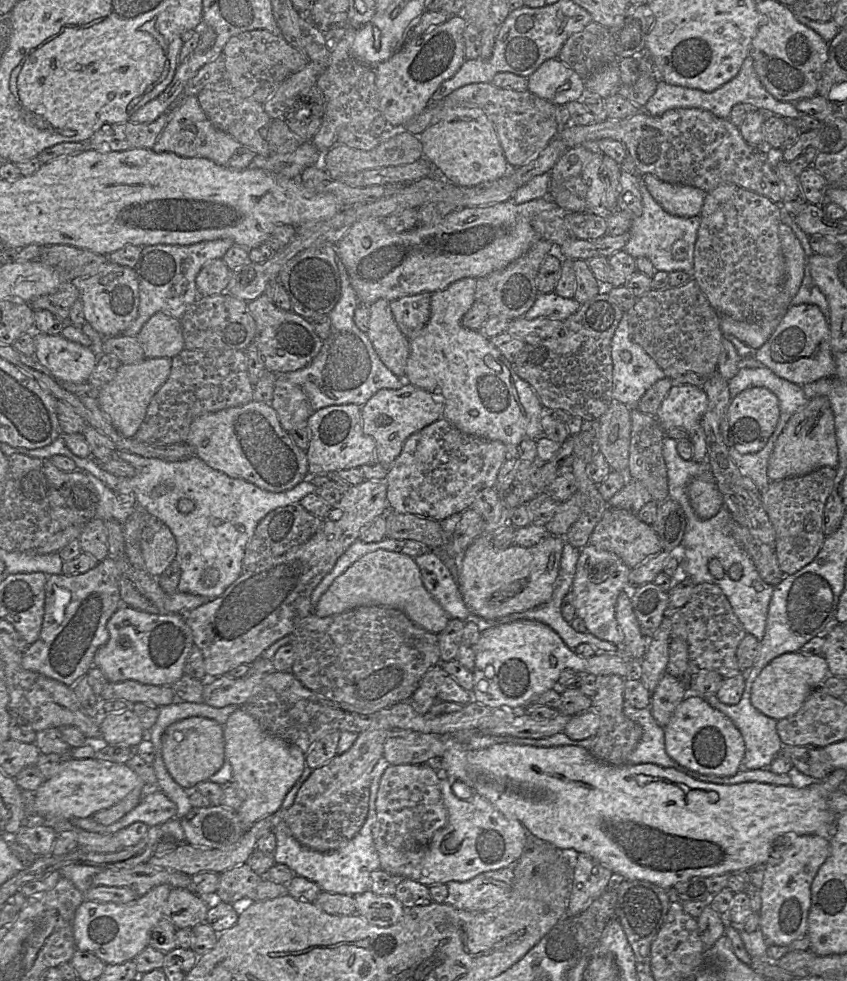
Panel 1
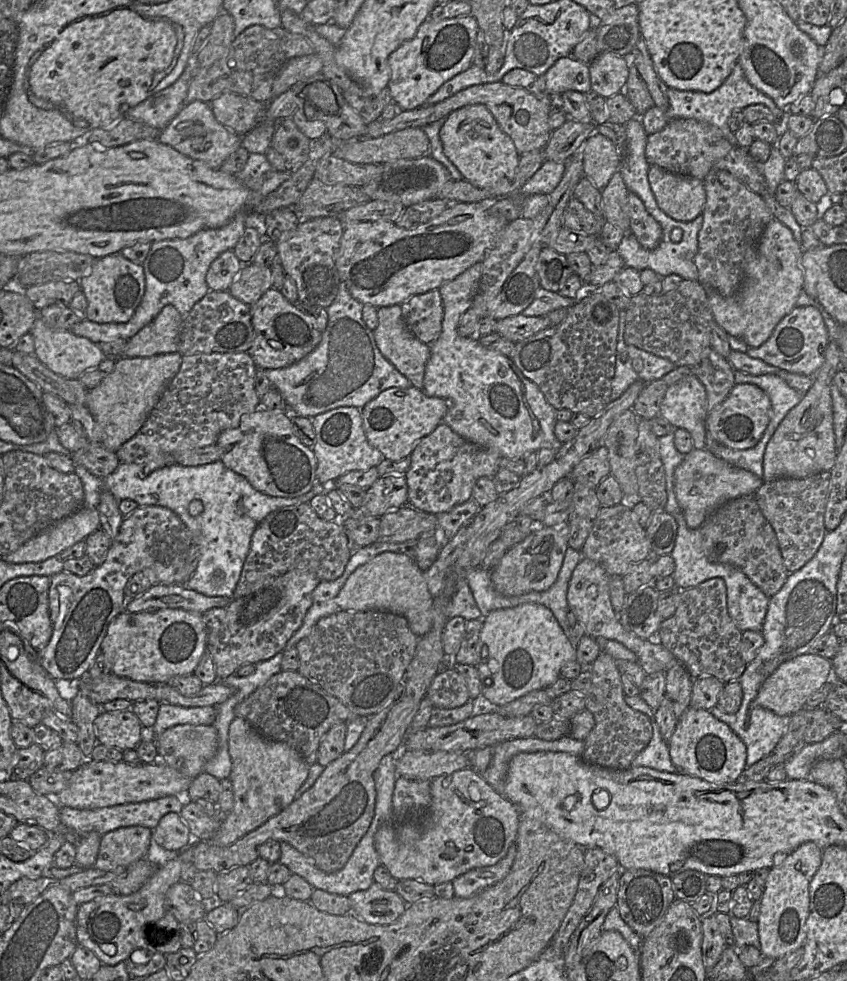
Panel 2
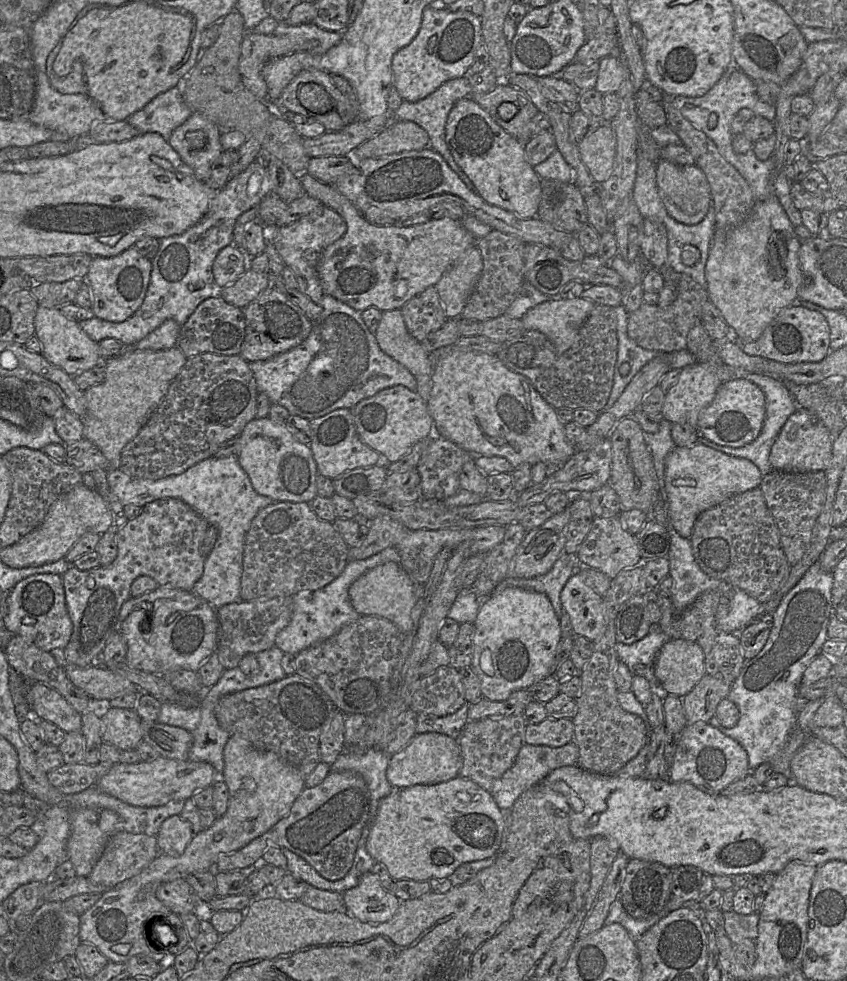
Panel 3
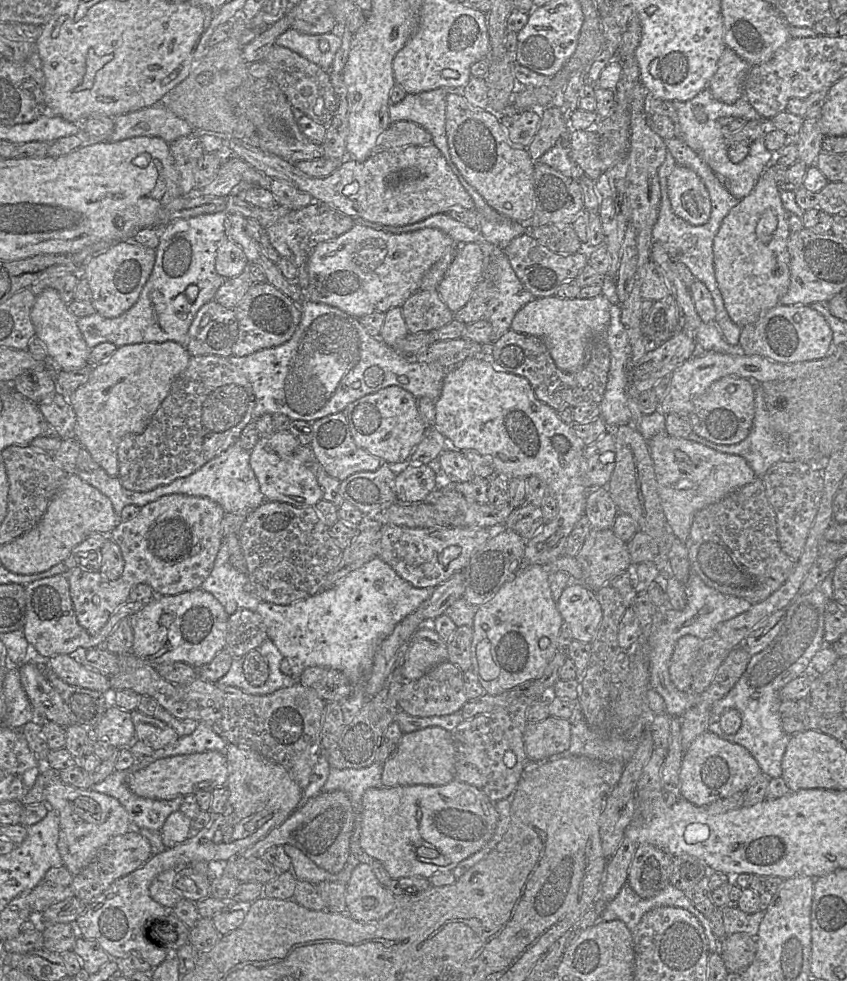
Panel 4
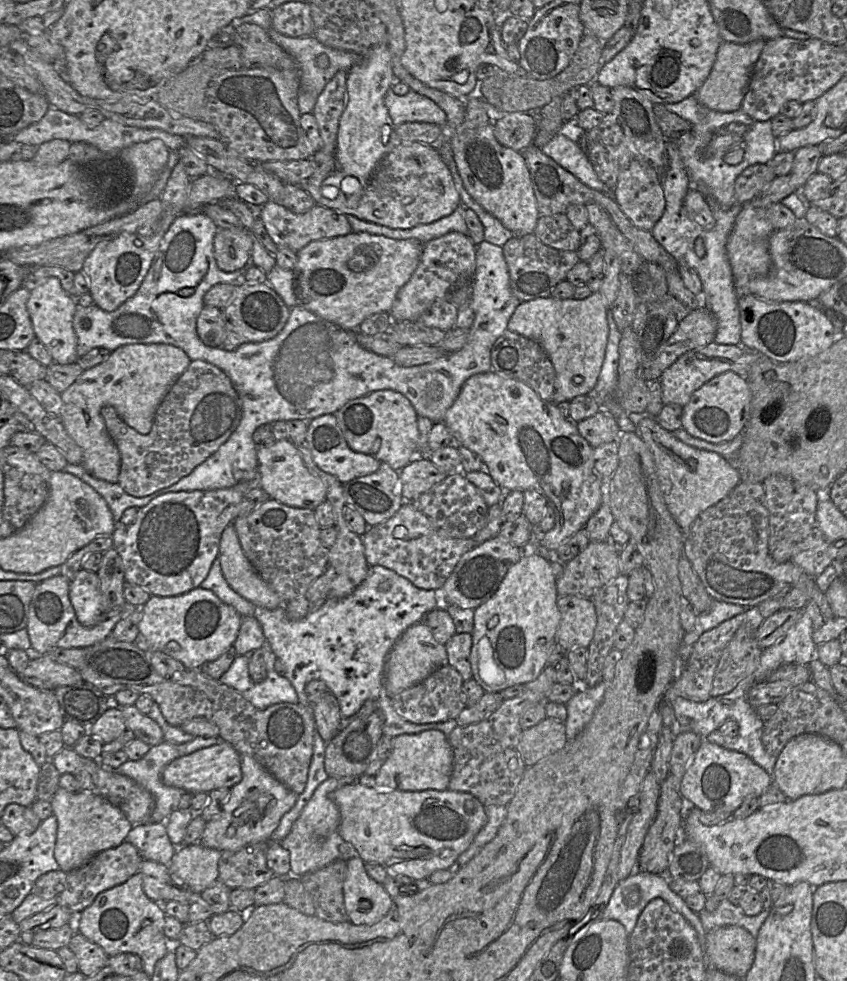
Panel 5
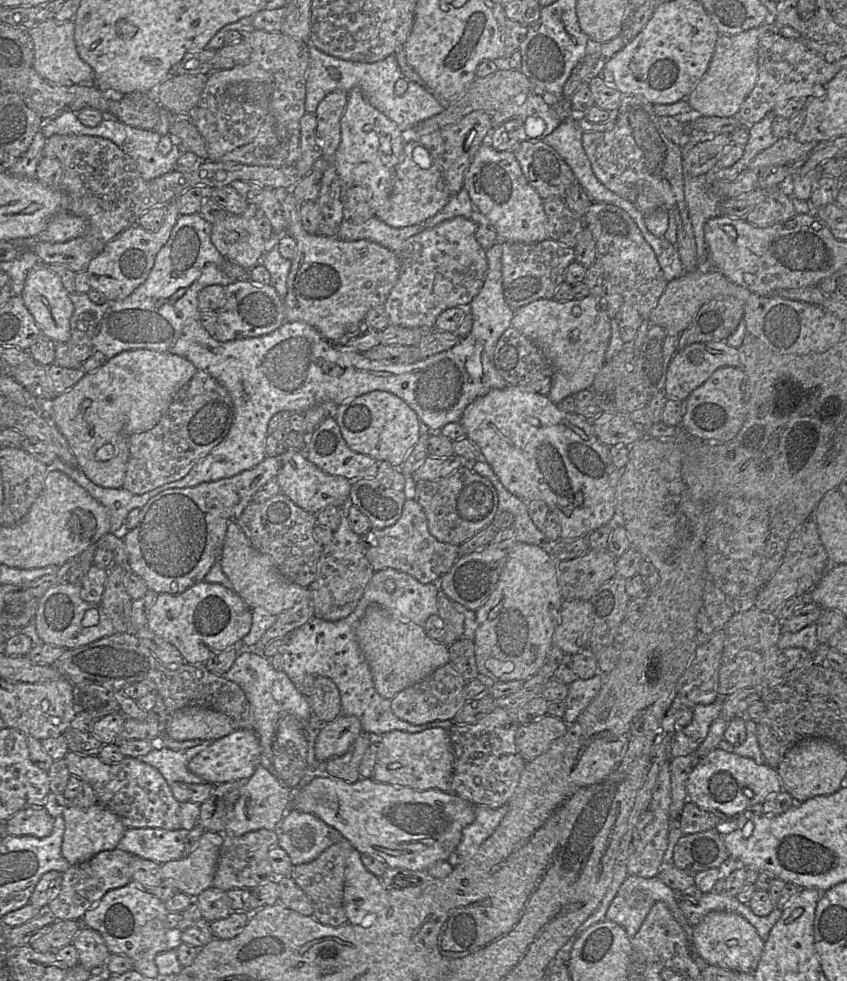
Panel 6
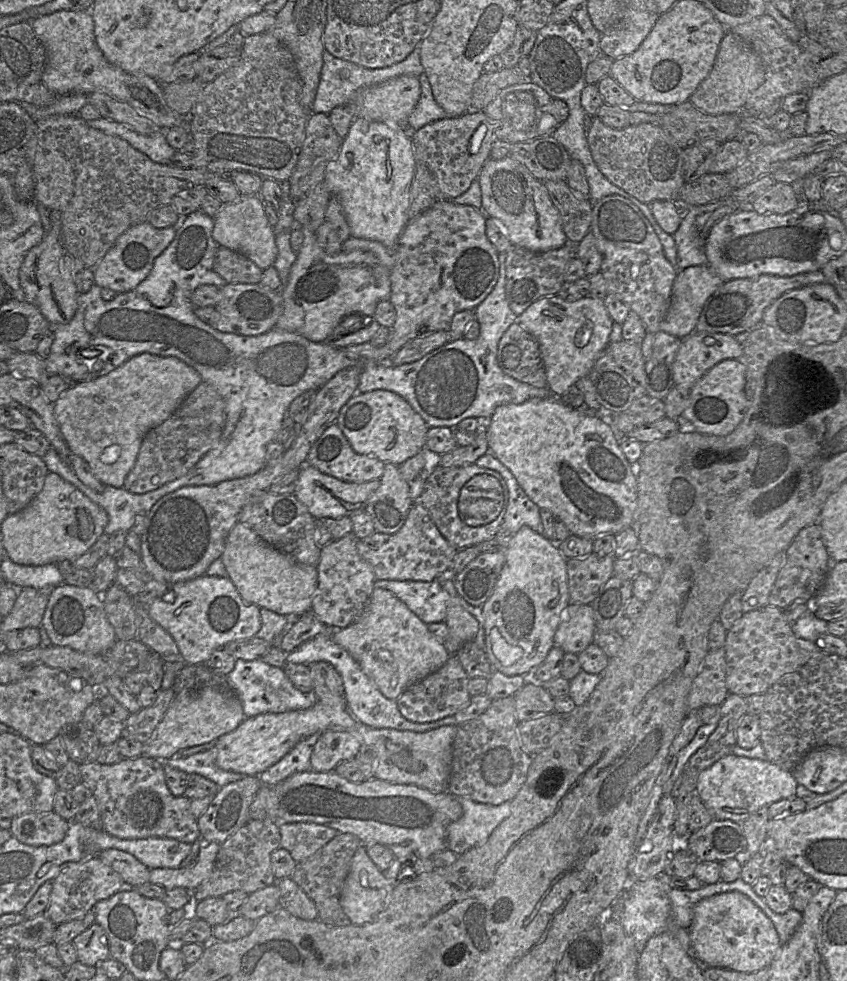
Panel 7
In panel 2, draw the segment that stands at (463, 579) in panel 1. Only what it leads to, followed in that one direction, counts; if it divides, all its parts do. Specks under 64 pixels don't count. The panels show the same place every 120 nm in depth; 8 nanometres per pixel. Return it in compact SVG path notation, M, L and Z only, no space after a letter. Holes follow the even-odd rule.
M568 523L558 527L536 526L519 544L509 548L491 569L495 590L505 596L518 596L532 591L546 591L556 581L568 548Z

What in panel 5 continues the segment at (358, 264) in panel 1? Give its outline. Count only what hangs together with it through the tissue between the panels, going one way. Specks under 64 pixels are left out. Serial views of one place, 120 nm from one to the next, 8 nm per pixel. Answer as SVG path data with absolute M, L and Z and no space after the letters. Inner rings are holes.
M366 232L310 242L297 252L293 289L297 305L339 327L357 331L367 317L389 312L398 291L416 270L424 243Z

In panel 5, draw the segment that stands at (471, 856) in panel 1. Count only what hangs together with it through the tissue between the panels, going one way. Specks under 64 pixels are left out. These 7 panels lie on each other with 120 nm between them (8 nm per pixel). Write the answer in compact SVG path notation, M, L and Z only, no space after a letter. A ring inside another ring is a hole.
M354 781L335 790L332 799L340 812L338 832L341 837L355 848L357 856L365 863L382 866L387 876L428 879L436 870L450 868L487 822L485 807L475 796L448 788L423 791L376 790L375 787ZM465 801L473 802L472 812L465 810Z

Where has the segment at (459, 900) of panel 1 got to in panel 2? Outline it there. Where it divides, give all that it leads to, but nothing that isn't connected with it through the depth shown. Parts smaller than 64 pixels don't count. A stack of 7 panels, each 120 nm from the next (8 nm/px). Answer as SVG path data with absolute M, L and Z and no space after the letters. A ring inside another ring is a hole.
M513 843L506 855L491 866L474 868L452 880L454 896L468 898L502 880L510 871L517 853Z

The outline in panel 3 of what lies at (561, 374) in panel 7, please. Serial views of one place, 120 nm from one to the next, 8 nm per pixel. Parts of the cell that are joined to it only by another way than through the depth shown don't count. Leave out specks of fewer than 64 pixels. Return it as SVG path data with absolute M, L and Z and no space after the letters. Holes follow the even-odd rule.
M584 299L549 300L531 308L522 318L525 331L537 330L552 342L557 354L562 355L573 345L579 329L597 304Z

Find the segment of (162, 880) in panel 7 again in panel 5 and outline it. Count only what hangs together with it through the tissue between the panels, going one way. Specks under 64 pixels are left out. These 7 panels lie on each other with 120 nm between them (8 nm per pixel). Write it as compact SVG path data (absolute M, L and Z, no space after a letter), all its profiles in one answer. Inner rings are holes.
M200 842L181 845L169 864L171 874L183 880L199 896L218 880L221 851L203 846Z

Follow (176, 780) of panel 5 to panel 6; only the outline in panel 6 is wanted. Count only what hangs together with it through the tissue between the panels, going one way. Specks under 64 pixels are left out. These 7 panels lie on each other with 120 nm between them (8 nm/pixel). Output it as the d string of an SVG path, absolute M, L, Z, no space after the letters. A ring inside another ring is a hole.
M236 729L231 734L213 741L188 763L188 769L213 785L238 780L247 781L260 764L260 754L261 745L257 734L253 730Z

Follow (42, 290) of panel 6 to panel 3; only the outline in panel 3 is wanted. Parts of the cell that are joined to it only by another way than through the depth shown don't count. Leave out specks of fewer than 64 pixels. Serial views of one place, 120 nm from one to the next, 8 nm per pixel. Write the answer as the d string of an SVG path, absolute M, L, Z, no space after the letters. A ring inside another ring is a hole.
M38 306L34 318L34 335L41 343L41 354L54 366L70 376L75 376L104 362L99 344L93 341L79 326L77 321L68 319L58 307Z

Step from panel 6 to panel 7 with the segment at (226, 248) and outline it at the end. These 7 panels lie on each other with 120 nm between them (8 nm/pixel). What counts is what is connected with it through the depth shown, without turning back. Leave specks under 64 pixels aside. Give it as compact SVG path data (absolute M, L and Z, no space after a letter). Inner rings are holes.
M241 195L236 201L224 204L214 217L212 237L219 246L243 254L262 270L273 266L277 257L276 235L265 214L265 202L260 195Z

